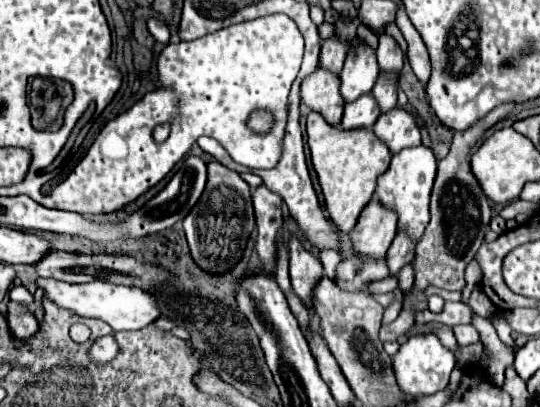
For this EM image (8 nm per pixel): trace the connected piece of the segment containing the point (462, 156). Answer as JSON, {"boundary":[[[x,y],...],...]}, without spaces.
{"boundary":[[[516,102],[500,104],[488,116],[484,116],[478,124],[468,128],[466,132],[456,132],[452,138],[450,154],[438,162],[438,174],[436,174],[436,182],[432,188],[432,202],[430,202],[430,222],[426,226],[422,240],[416,244],[416,254],[410,262],[410,266],[414,270],[414,286],[410,290],[414,296],[414,304],[410,304],[406,300],[398,318],[392,324],[382,326],[382,330],[380,330],[382,342],[396,340],[398,336],[406,334],[406,330],[414,324],[414,312],[428,308],[426,298],[422,294],[428,286],[438,286],[438,288],[446,288],[446,290],[464,290],[464,286],[466,286],[464,268],[476,256],[478,248],[482,246],[484,232],[490,224],[490,204],[470,170],[468,154],[470,154],[472,144],[476,144],[488,128],[492,128],[498,120],[506,118],[514,108],[516,108]]]}

